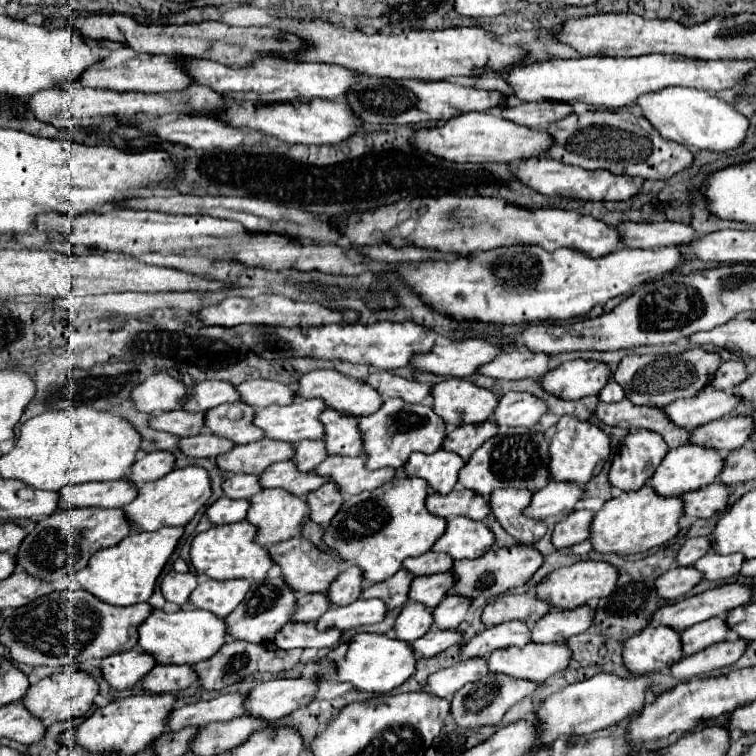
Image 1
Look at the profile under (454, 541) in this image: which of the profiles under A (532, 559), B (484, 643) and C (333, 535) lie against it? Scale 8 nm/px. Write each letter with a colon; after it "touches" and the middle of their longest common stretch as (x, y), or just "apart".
A: touches (473, 558)
B: apart
C: touches (441, 535)

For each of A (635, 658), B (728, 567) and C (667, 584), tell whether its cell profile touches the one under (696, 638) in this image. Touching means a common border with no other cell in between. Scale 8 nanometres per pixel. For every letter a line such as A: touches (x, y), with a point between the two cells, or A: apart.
A: touches (681, 644)
B: apart
C: apart

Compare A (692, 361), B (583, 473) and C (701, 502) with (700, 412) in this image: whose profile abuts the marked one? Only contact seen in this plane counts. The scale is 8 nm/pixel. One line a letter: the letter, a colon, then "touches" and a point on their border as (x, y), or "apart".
A: touches (686, 397)
B: apart
C: apart

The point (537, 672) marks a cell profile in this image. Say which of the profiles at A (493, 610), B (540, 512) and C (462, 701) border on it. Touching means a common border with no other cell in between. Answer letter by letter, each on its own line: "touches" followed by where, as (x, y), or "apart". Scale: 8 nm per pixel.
A: apart
B: apart
C: touches (515, 676)

